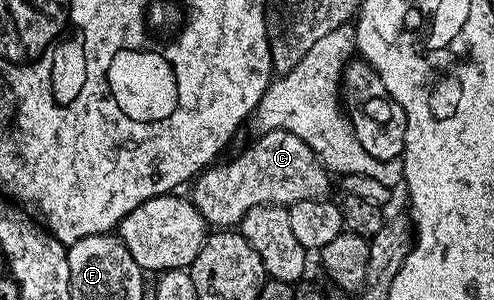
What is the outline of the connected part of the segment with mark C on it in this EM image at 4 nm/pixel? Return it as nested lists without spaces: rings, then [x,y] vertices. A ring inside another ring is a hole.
[[[271,130],[269,133],[260,133],[257,141],[245,153],[240,153],[229,165],[213,164],[195,178],[191,186],[190,200],[196,210],[204,216],[205,221],[212,227],[236,227],[250,211],[259,205],[289,206],[299,201],[314,201],[325,196],[328,189],[330,173],[311,149],[298,136],[286,130]]]

